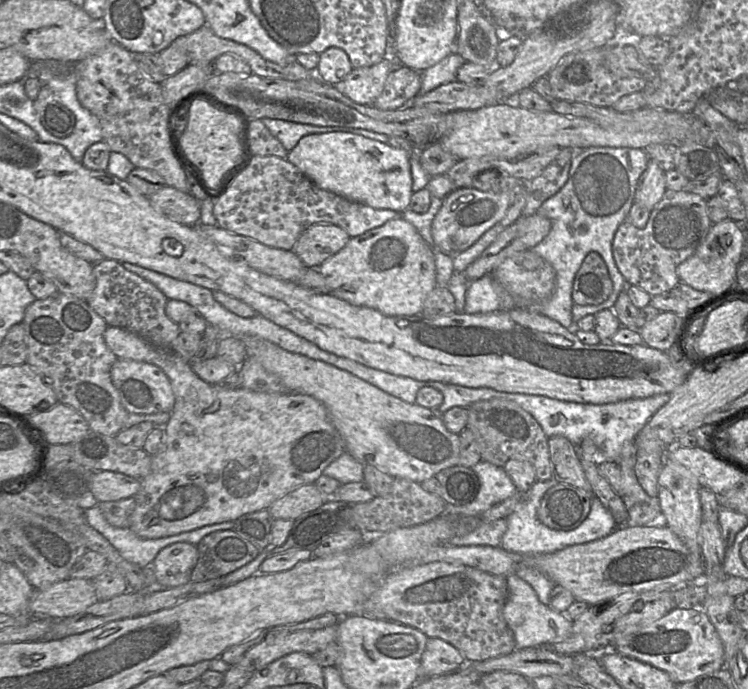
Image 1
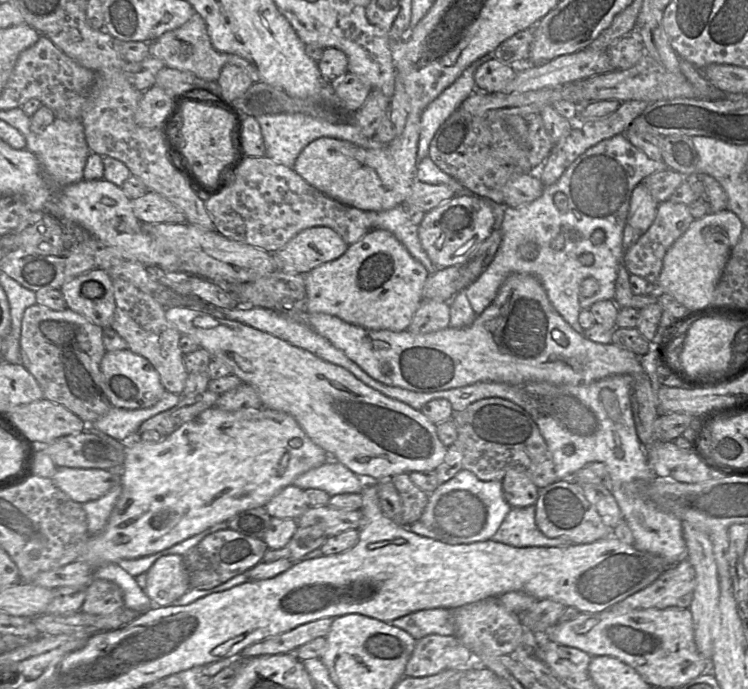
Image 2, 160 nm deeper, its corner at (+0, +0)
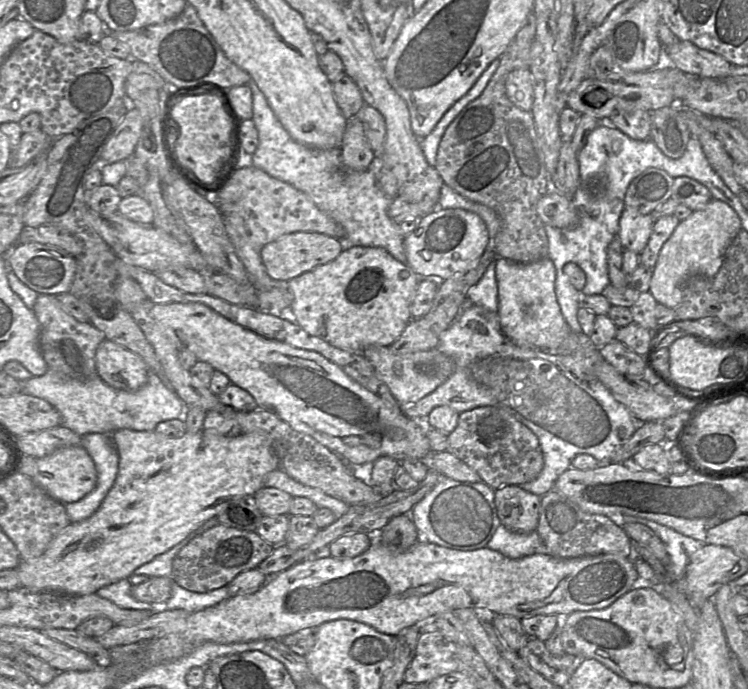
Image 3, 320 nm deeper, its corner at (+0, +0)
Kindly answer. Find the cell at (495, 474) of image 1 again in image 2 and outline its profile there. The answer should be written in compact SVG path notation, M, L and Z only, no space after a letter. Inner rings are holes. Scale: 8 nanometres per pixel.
M462 469L429 493L419 522L437 535L435 540L452 545L470 544L491 539L510 509L503 496L502 481L482 481Z

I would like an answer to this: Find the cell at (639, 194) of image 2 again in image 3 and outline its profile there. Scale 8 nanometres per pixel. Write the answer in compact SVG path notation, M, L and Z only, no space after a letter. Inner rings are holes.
M625 206L620 220L618 239L623 249L640 254L652 234L654 220L650 214L644 215Z

